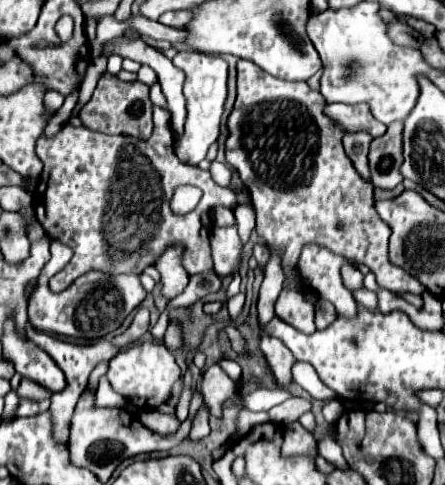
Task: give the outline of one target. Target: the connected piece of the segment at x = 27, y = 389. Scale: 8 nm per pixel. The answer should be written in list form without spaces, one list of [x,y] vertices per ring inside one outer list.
[[[24,379],[24,381],[20,383],[20,387],[18,387],[16,393],[18,393],[18,397],[28,397],[28,399],[32,399],[32,401],[40,401],[40,399],[44,399],[44,397],[50,395],[46,387],[42,387],[40,383],[36,383],[36,381],[32,381],[32,379]]]

